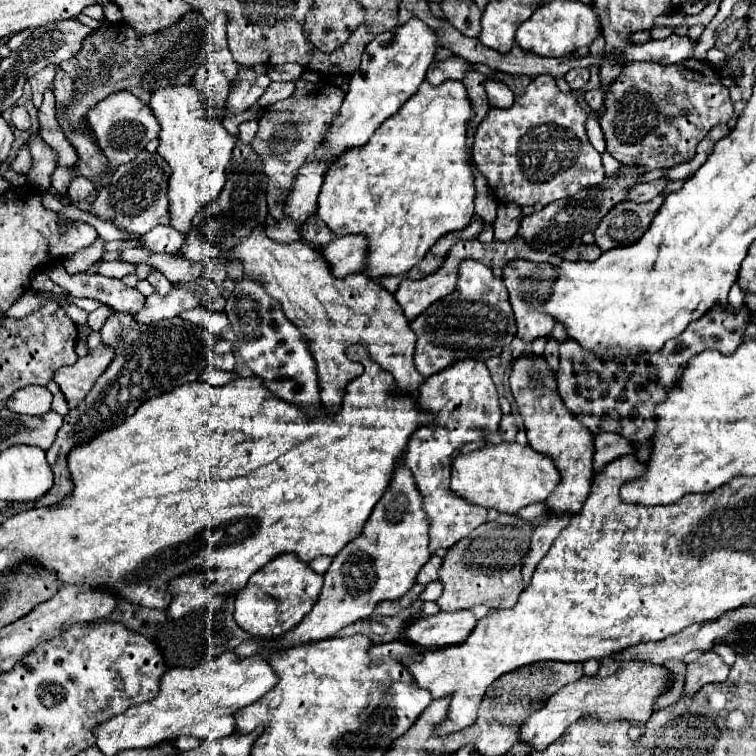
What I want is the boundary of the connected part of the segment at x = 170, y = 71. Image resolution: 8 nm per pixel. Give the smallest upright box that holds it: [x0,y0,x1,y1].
[62,10,208,130]

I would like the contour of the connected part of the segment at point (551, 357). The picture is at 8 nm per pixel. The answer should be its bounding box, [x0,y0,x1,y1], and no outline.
[544,336,560,370]

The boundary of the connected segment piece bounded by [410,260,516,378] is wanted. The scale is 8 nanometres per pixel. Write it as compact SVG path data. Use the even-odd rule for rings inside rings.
M464 260L460 270L456 292L434 302L410 322L414 334L418 336L414 364L426 378L456 360L466 358L470 350L492 350L494 354L500 354L506 346L510 346L516 334L514 314L502 280L494 278L490 268L474 260Z

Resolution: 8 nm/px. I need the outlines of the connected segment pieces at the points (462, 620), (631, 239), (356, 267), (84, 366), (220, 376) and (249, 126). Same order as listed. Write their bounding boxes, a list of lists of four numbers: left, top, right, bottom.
[[406,610,476,648],[594,196,664,250],[320,234,366,278],[54,342,114,408],[202,370,238,384],[238,120,258,144]]

